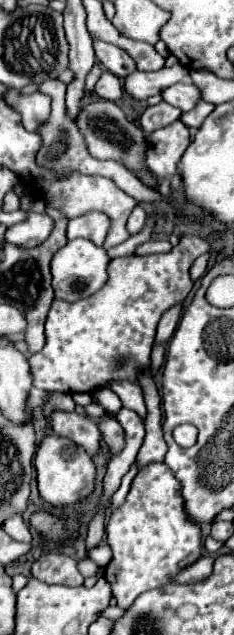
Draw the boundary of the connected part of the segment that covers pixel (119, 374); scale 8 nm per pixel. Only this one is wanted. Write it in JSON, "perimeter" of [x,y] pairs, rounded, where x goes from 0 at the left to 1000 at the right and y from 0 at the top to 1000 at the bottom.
{"perimeter":[[[782,372],[765,387],[748,387],[714,400],[637,400],[637,403],[534,403],[483,406],[457,419],[457,444],[406,463],[286,476],[235,469],[218,488],[201,494],[192,529],[201,542],[175,554],[124,561],[141,608],[209,614],[209,617],[389,617],[406,611],[440,611],[474,598],[585,598],[585,583],[637,576],[645,545],[662,535],[662,517],[705,488],[748,479],[774,479],[825,454],[808,438],[808,422],[842,403],[893,397],[902,384],[842,372]]]}

